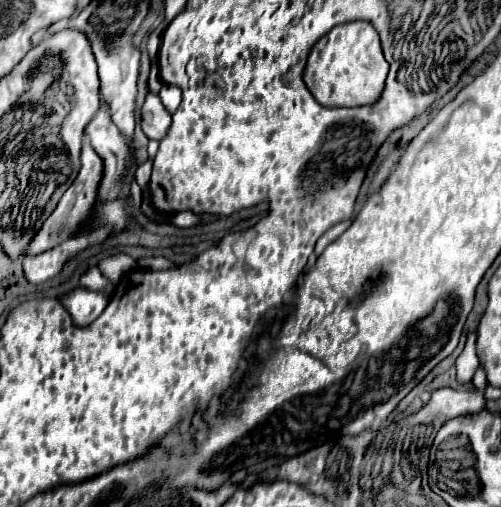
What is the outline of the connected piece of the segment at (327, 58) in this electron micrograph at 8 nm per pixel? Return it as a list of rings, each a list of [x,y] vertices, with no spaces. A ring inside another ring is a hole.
[[[350,22],[332,28],[310,50],[304,84],[312,92],[318,104],[328,108],[354,108],[376,102],[384,90],[384,78],[388,76],[388,62],[382,54],[378,32],[370,22]]]

